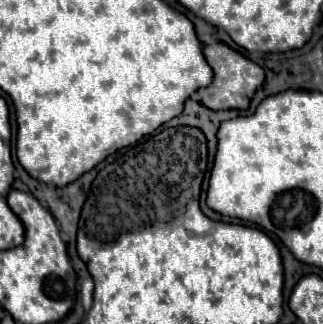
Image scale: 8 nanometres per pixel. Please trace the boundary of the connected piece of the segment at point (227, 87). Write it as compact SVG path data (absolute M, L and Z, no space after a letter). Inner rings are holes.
M224 43L206 45L204 47L204 57L206 57L208 65L214 69L214 81L208 87L198 91L202 105L206 105L208 109L216 109L216 111L218 109L248 109L256 89L266 79L264 69L260 65L256 65L254 61L246 59L242 53L224 45Z

